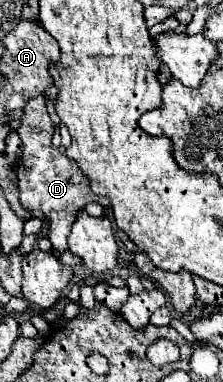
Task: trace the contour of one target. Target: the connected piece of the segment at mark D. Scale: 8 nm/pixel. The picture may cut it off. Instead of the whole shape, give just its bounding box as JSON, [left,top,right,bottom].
[16,95,100,251]

